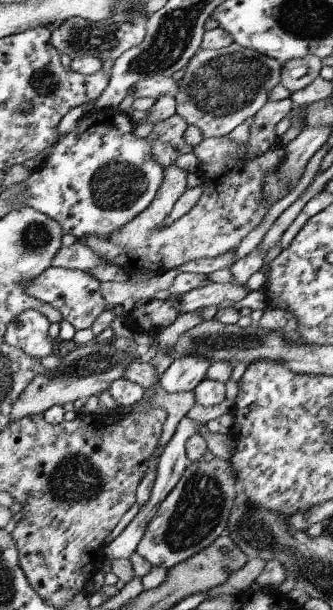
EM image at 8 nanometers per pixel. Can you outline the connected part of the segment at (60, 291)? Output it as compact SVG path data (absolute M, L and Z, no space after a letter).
M49 265L29 285L25 285L22 289L26 295L59 310L62 319L67 320L76 331L90 328L93 320L104 310L105 302L97 291L99 285L100 282L89 276L87 272Z

